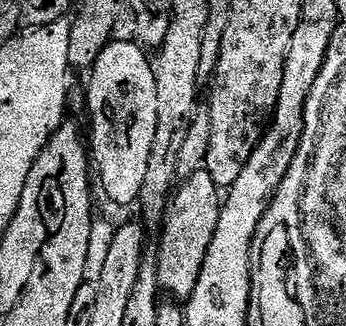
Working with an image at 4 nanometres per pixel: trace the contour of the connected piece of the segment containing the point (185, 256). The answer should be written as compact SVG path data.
M199 168L199 171L184 184L183 191L180 192L179 199L177 198L178 194L162 227L163 248L159 252L157 265L160 287L166 293L168 290L171 293L168 295L176 299L187 300L190 299L194 286L198 284L199 272L203 269L203 261L207 258L215 229L219 226L221 187L211 179L206 169Z

